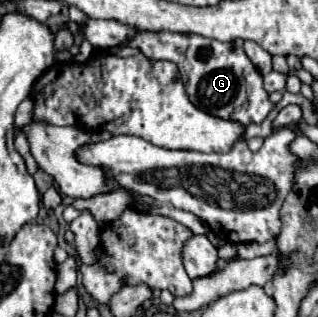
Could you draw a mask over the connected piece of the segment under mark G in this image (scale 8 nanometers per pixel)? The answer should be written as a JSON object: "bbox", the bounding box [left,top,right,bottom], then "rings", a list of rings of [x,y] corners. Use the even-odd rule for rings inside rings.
{"bbox":[121,31,273,125],"rings":[[[139,31],[135,39],[127,39],[127,43],[121,43],[121,47],[139,47],[139,51],[149,59],[173,61],[179,67],[189,101],[209,115],[249,125],[261,123],[273,109],[273,103],[269,103],[269,95],[263,89],[261,73],[249,61],[245,51],[233,43],[221,43],[191,33]]]}

